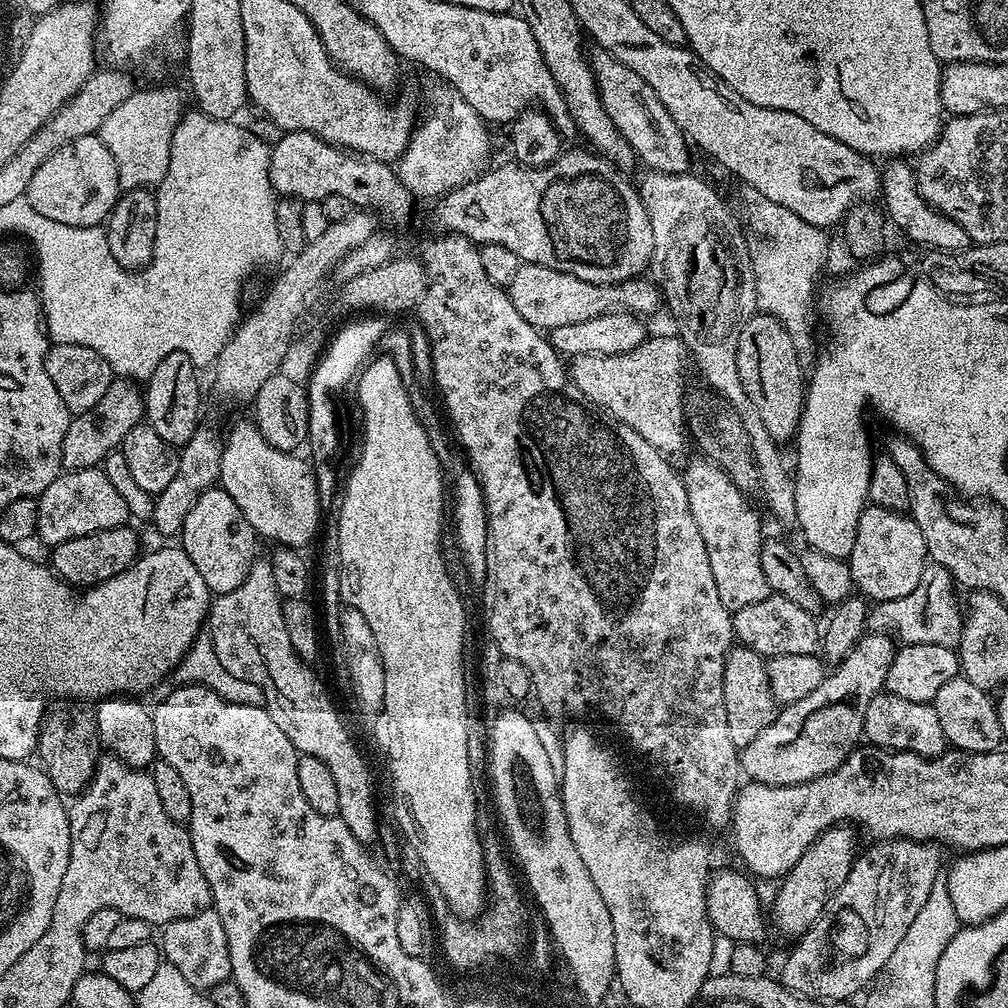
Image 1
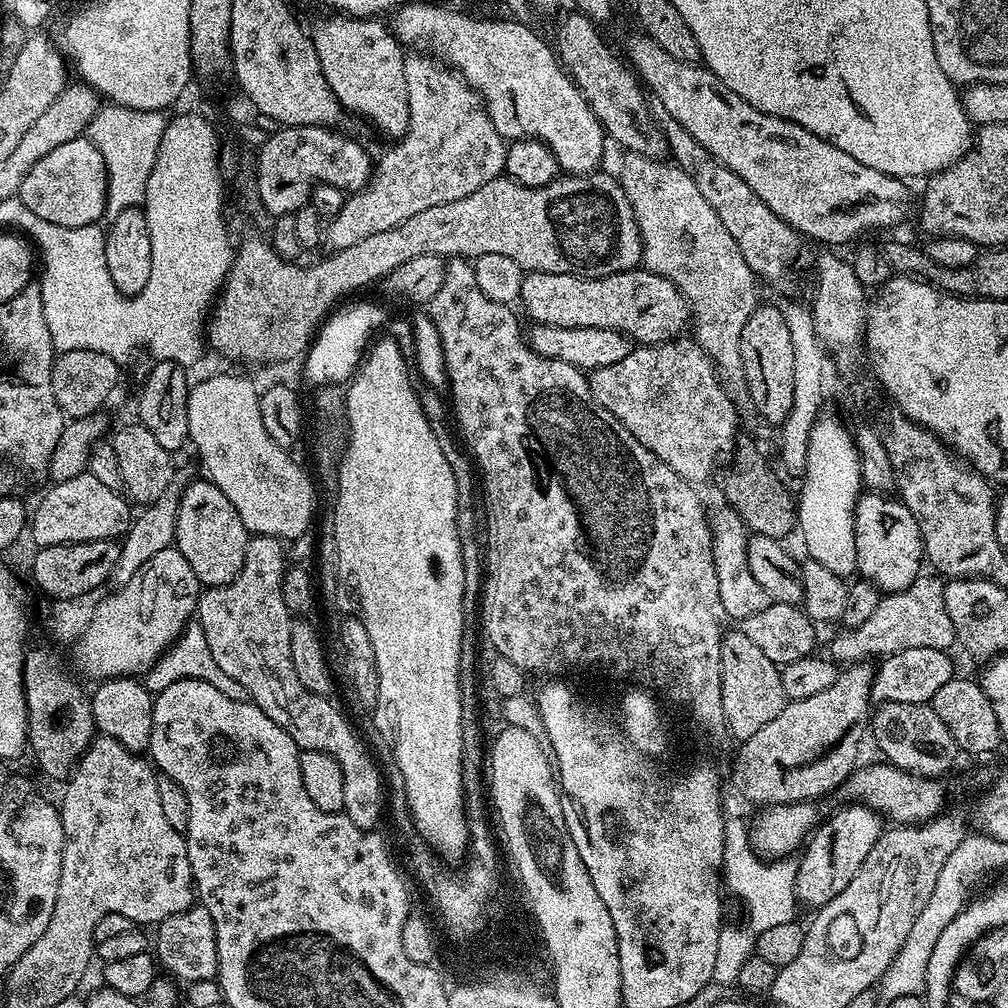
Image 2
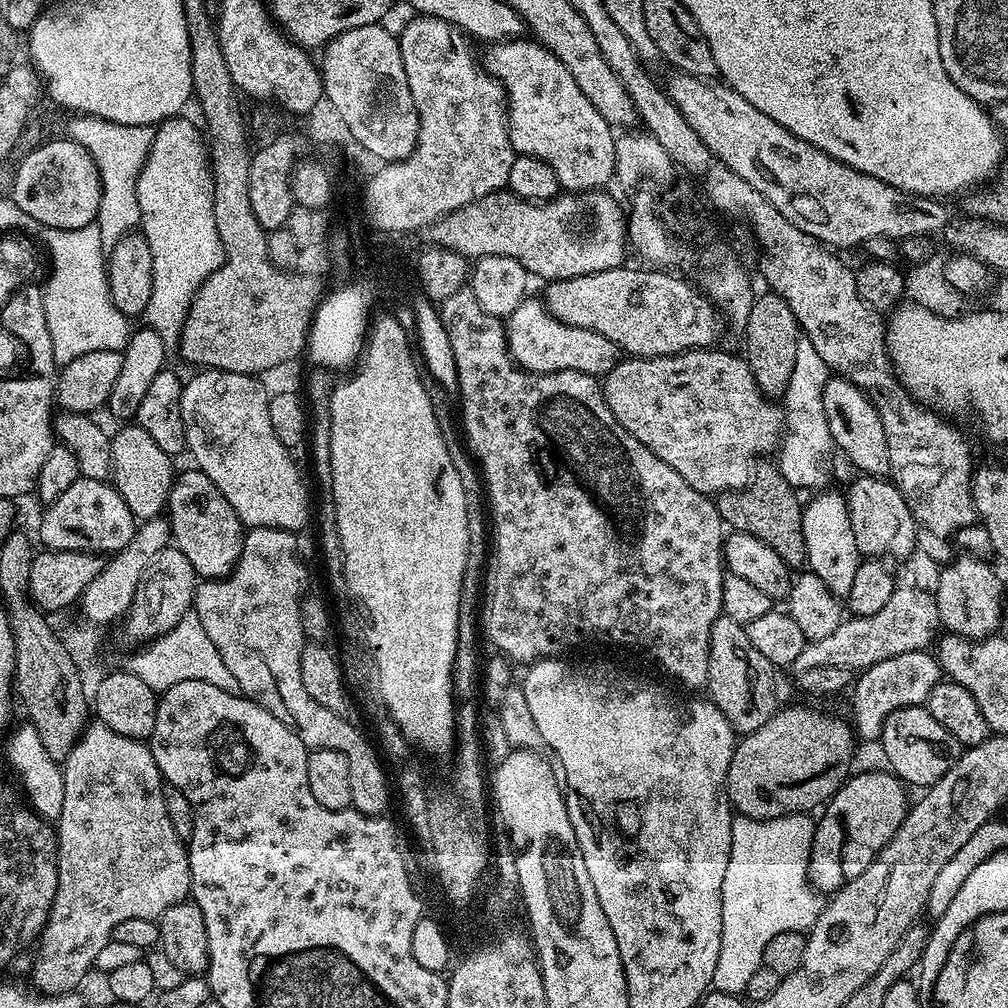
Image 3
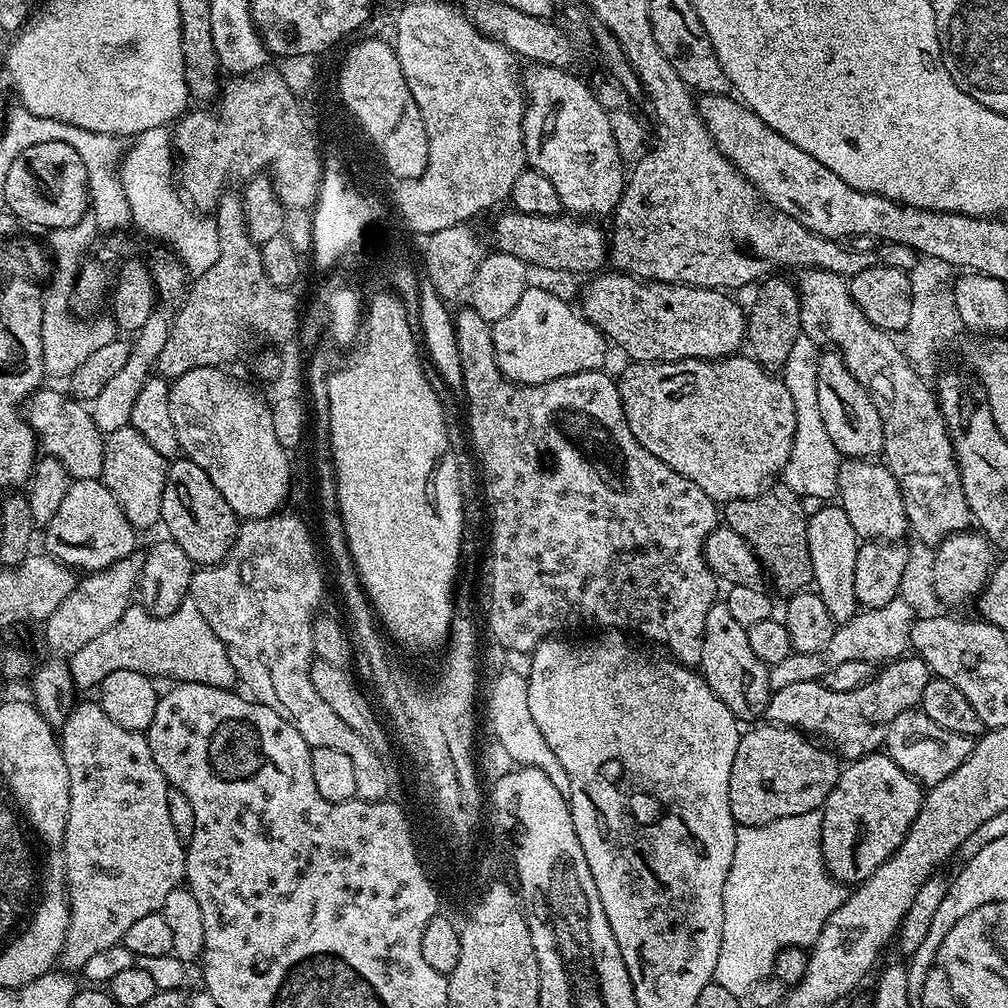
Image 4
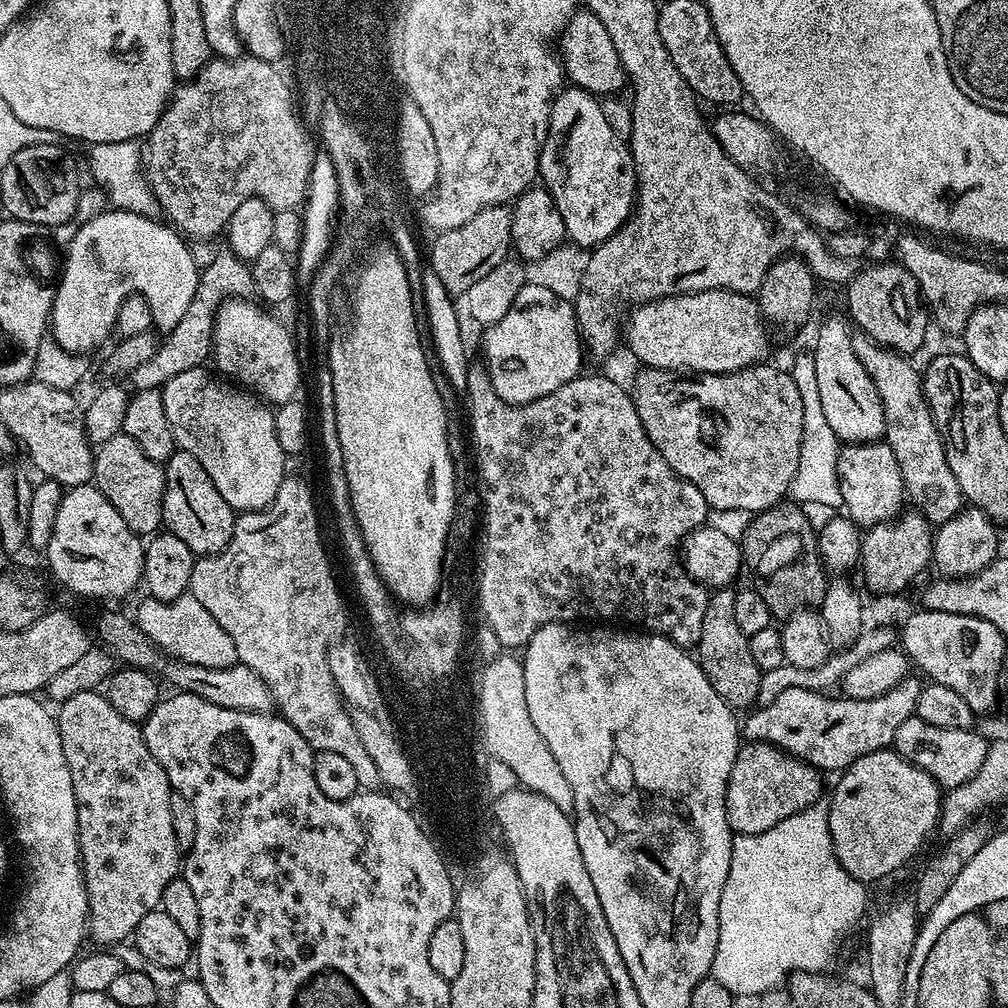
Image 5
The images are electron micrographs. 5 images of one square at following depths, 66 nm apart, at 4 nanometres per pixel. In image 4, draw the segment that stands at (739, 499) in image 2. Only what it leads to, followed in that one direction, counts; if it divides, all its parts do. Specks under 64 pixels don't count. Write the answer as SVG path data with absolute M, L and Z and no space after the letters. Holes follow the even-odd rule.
M782 482L765 487L759 496L749 500L730 500L723 505L722 520L754 550L760 567L783 594L807 589L813 583L808 541L808 517L805 501Z

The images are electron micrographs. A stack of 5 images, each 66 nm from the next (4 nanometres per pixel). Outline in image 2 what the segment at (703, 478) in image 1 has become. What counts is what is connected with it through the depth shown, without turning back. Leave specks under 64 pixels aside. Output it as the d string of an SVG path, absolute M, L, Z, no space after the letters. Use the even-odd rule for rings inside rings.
M721 506L716 513L711 513L710 523L712 525L712 549L714 550L714 574L718 574L718 594L722 598L722 610L729 621L742 622L750 618L750 614L758 614L758 610L766 610L766 606L772 603L770 594L758 586L754 574L750 574L750 566L746 562L746 546L748 545L749 531L738 518L736 511L727 506Z

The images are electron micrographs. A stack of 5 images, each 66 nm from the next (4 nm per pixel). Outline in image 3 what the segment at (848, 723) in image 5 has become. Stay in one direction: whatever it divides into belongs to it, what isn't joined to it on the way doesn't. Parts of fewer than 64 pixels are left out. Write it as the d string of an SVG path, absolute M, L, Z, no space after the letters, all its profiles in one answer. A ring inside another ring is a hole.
M928 650L922 652L907 652L906 654L894 654L894 658L886 658L874 666L863 669L863 671L855 677L854 687L851 689L851 692L853 692L850 723L855 735L859 737L859 739L861 736L864 740L872 740L872 742L879 741L880 731L888 715L899 708L914 708L923 705L925 701L927 701L930 690L934 690L934 686L940 683L941 679L942 673L940 664L936 661L935 655Z

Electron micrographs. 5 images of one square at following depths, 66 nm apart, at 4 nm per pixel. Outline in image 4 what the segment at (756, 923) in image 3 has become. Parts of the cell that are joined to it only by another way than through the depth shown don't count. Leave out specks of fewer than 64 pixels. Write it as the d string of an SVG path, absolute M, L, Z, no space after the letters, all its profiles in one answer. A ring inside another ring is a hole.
M817 810L778 818L778 822L766 822L766 826L737 827L734 862L730 874L726 874L724 887L722 942L714 977L714 983L730 990L730 994L747 997L759 980L773 975L776 955L784 948L804 950L815 944L824 923L842 906L846 897L845 885L829 874L822 858L820 835L823 817L823 811Z

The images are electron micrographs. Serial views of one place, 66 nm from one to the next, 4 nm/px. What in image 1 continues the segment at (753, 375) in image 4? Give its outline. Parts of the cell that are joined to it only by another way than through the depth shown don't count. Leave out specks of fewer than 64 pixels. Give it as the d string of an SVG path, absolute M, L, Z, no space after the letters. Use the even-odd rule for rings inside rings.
M649 335L641 344L634 346L634 350L623 352L617 356L603 356L598 354L582 354L571 357L567 365L568 375L572 377L574 386L582 390L582 394L590 402L594 402L602 410L609 412L618 422L630 426L650 446L654 446L659 452L673 454L684 448L684 434L686 436L686 387L684 379L688 376L688 364L690 368L690 353L679 335L652 336Z

